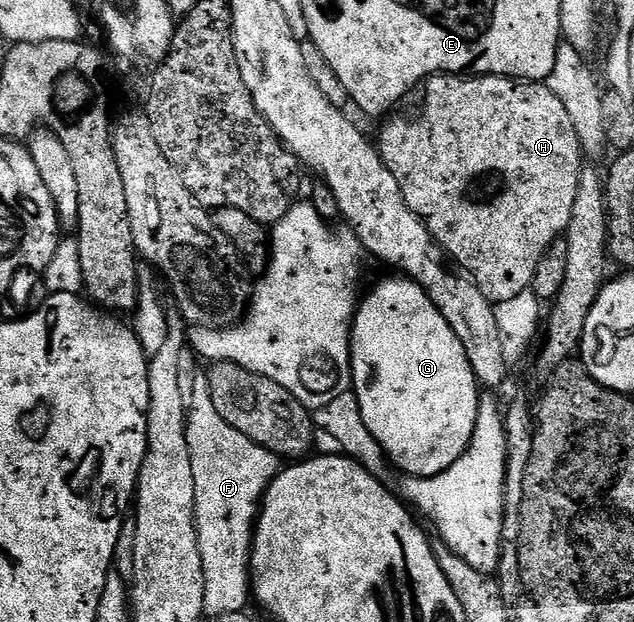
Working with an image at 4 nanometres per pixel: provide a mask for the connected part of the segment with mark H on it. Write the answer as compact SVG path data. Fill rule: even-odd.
M442 74L428 77L423 85L424 92L425 101L422 102L417 116L394 115L382 123L386 124L381 128L381 144L379 140L381 160L387 166L387 170L391 170L395 182L399 182L399 190L407 206L411 206L413 213L425 223L427 230L446 257L454 265L462 264L466 268L464 271L468 279L472 280L482 294L493 301L494 305L502 304L507 302L507 298L515 298L515 294L530 291L535 270L541 259L545 257L545 251L555 241L564 237L567 226L571 222L571 209L575 206L575 194L579 190L579 178L583 167L583 153L579 138L575 134L575 126L571 126L567 106L563 106L563 102L559 102L557 95L541 82L513 80L509 76Z

